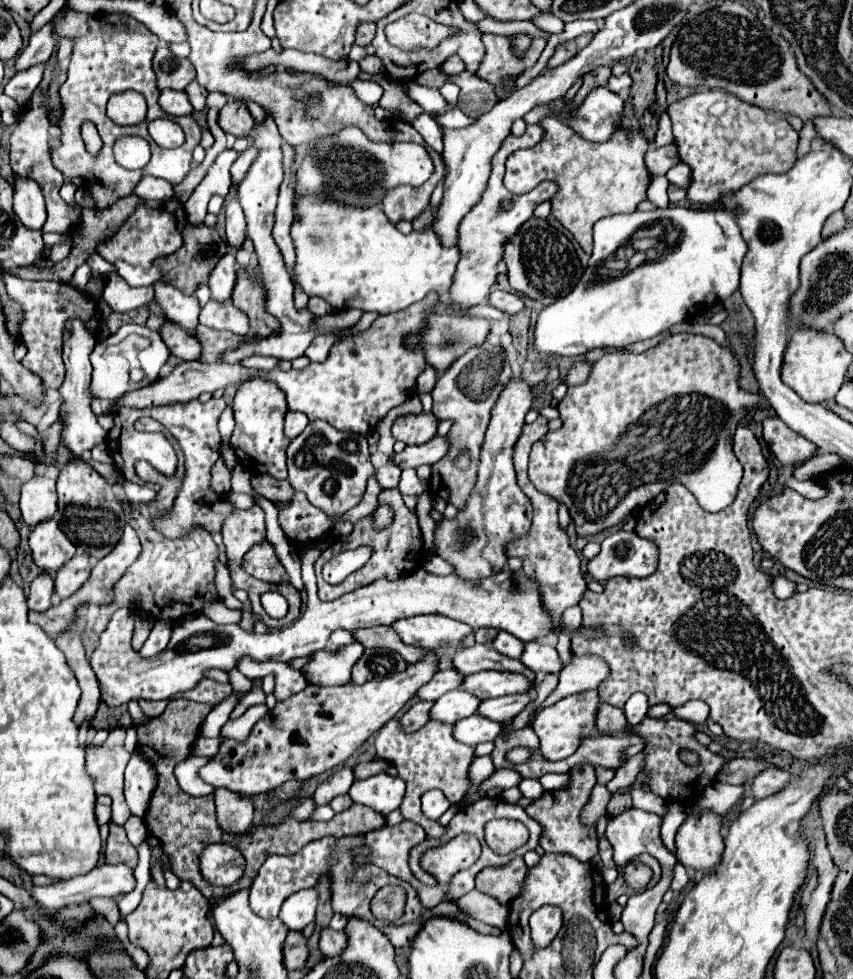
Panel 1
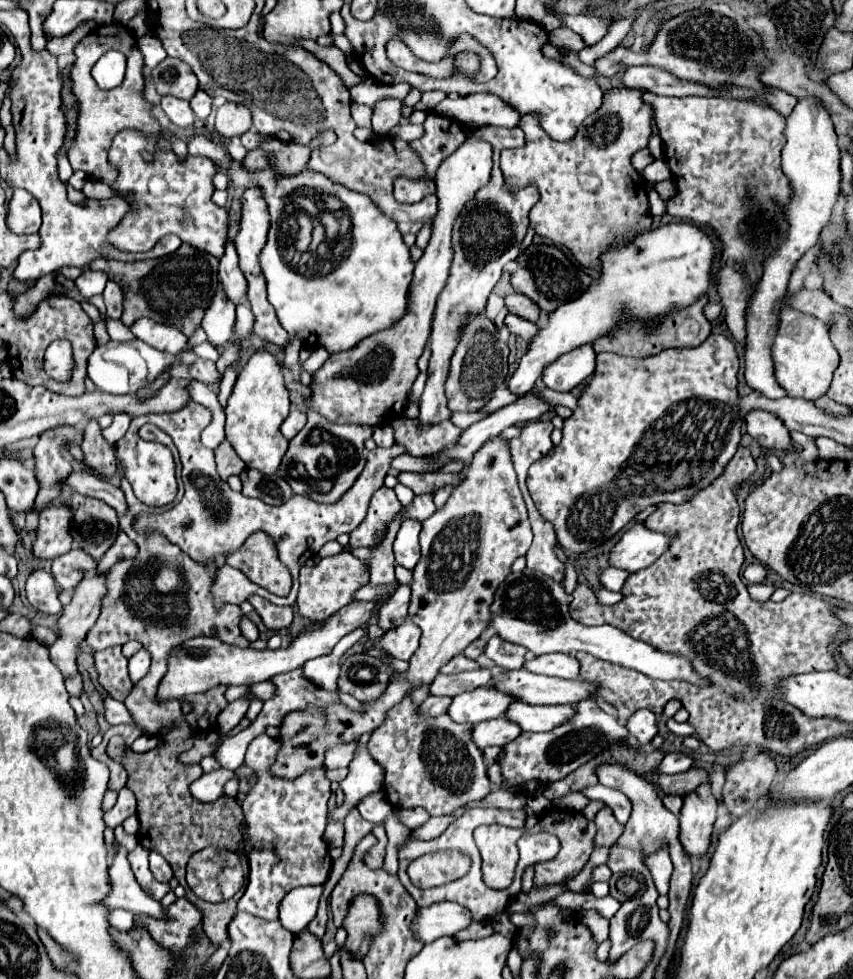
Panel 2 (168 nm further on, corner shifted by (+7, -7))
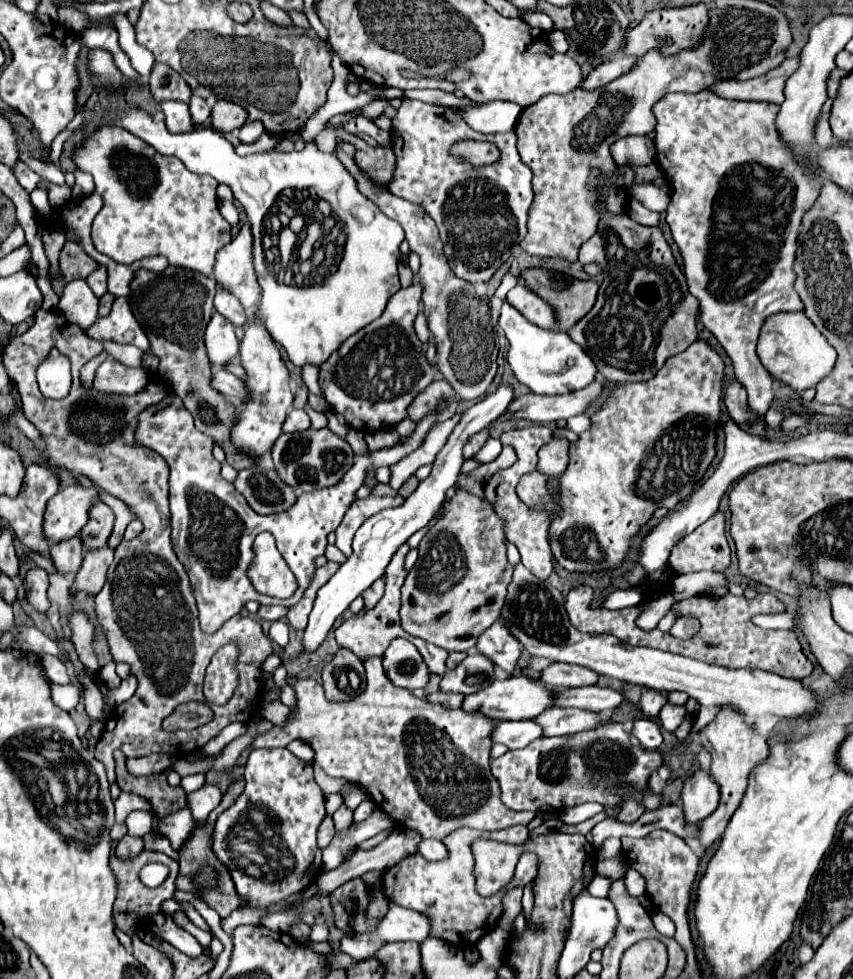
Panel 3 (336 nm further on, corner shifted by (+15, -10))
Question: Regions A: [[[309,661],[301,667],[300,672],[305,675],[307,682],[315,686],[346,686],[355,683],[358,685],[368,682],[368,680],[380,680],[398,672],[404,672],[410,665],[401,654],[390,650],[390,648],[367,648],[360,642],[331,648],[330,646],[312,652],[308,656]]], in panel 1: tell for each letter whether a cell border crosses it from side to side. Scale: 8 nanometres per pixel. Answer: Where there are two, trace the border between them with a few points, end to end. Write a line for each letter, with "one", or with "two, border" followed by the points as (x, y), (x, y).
A: two, border (364, 649), (351, 669), (352, 682)

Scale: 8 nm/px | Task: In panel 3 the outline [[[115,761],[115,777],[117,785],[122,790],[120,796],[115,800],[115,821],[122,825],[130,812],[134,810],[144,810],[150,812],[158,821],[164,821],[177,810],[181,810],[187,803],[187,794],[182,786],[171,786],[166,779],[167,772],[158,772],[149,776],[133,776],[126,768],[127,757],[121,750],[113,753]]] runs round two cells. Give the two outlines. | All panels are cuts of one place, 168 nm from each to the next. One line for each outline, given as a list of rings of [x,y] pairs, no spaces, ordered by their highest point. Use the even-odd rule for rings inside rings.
[[[121,750],[113,753],[115,777],[122,792],[130,792],[146,798],[152,806],[153,816],[164,821],[187,803],[187,794],[182,786],[171,786],[166,779],[167,772],[158,772],[149,776],[133,776],[126,768],[127,757]]]
[[[121,792],[120,796],[114,802],[115,807],[115,821],[122,825],[125,823],[126,818],[130,812],[134,810],[144,810],[150,812],[152,815],[152,806],[146,798],[142,798],[136,794],[130,794],[130,792]]]

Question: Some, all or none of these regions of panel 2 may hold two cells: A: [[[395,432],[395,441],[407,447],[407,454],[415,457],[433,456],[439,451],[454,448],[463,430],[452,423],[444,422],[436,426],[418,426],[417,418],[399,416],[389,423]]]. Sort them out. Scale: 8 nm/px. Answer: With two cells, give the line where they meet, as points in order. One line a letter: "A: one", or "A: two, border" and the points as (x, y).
A: one

